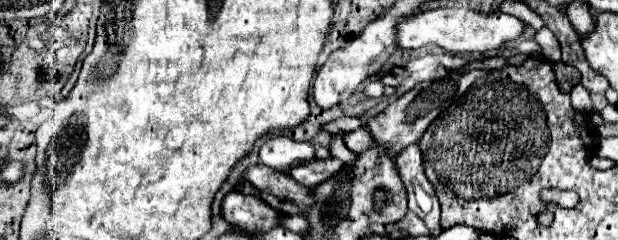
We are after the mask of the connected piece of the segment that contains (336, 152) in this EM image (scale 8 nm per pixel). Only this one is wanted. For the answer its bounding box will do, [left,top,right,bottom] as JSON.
[330,134,356,164]

